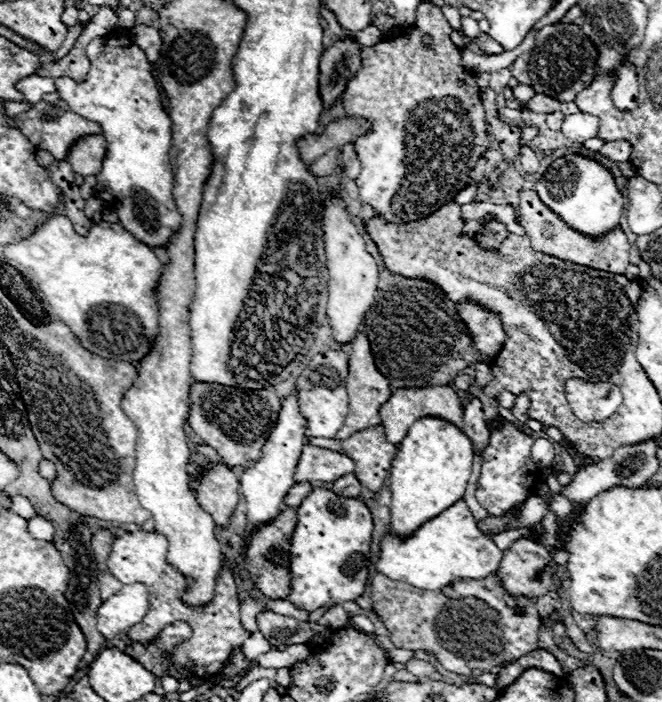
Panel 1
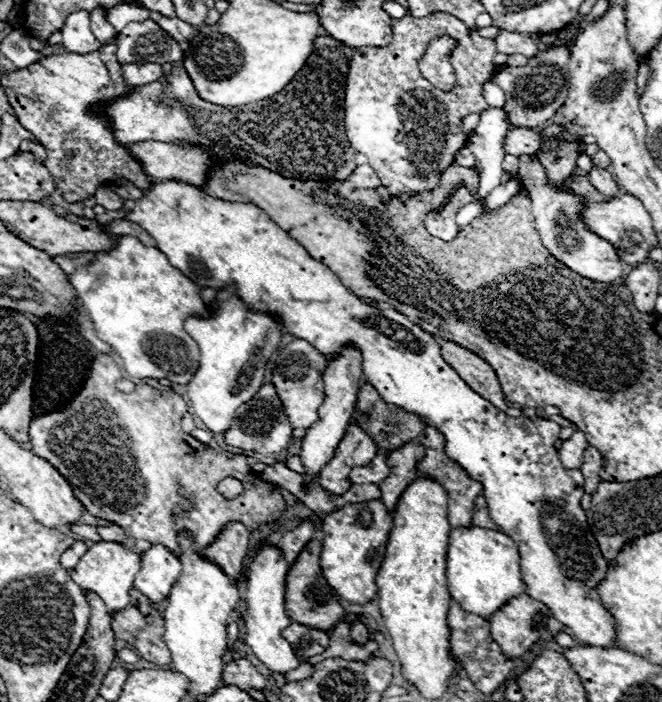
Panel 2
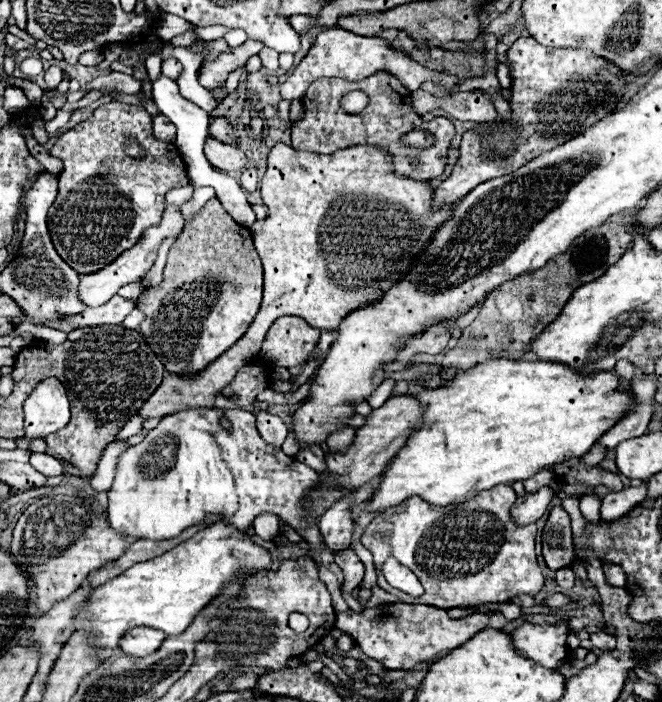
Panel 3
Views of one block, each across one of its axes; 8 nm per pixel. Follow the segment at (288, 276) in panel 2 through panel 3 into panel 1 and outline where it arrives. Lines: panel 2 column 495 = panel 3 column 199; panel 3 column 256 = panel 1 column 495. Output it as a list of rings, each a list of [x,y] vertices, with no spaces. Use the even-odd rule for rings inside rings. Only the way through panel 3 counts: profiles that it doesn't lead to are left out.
[[[506,422],[502,432],[498,432],[494,428],[490,428],[490,430],[492,430],[492,438],[482,456],[482,474],[478,478],[476,498],[488,514],[498,516],[498,514],[514,508],[516,504],[524,502],[532,494],[530,488],[536,486],[542,478],[540,478],[540,472],[536,472],[538,466],[530,460],[530,450],[534,444],[532,436],[520,432],[510,422]]]

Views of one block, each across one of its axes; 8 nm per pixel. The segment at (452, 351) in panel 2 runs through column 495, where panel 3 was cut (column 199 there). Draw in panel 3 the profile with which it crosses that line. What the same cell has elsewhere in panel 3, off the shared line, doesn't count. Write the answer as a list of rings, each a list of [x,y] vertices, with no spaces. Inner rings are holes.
[[[278,142],[268,152],[268,166],[260,182],[260,190],[270,214],[268,218],[256,220],[250,226],[254,246],[264,264],[262,306],[252,320],[248,332],[244,332],[244,336],[232,348],[228,348],[196,376],[178,376],[166,372],[160,388],[138,410],[138,416],[142,420],[158,418],[188,406],[212,408],[216,396],[220,394],[220,388],[226,388],[236,378],[236,372],[258,356],[260,344],[264,342],[268,328],[280,316],[300,316],[314,328],[336,330],[340,320],[348,312],[352,312],[352,308],[376,302],[390,288],[390,284],[404,274],[402,270],[412,264],[412,254],[418,254],[430,242],[428,238],[432,238],[440,222],[444,222],[446,216],[452,214],[452,206],[432,212],[430,200],[434,196],[434,188],[430,184],[420,184],[416,180],[394,176],[390,160],[392,158],[386,152],[372,146],[356,146],[348,150],[338,150],[332,156],[318,156],[310,152],[296,152],[288,144]]]

